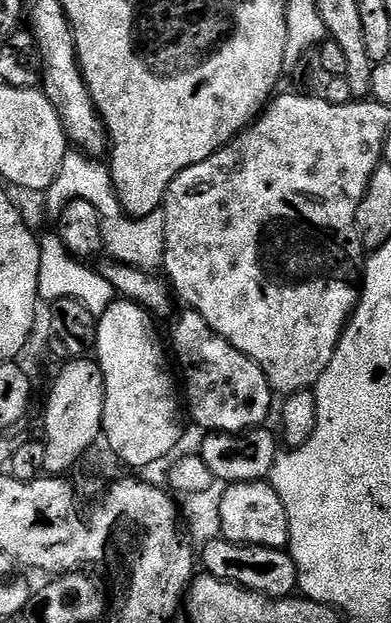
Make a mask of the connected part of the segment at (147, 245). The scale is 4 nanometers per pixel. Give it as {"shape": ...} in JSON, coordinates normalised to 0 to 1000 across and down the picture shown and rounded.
{"shape":[[[174,241],[146,286],[115,310],[120,334],[133,343],[148,343],[176,323],[205,318],[238,324],[263,345],[263,395],[281,416],[368,433],[414,432],[422,408],[422,350],[414,339],[353,350],[327,347],[304,327],[281,268],[261,255],[235,254],[217,244]]]}

